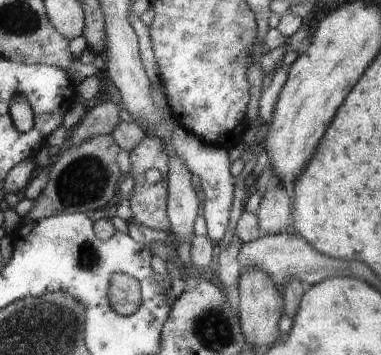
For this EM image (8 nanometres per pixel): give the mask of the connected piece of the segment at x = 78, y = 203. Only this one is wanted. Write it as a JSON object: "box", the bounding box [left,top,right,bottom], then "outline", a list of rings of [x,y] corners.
{"box":[17,135,123,229],"outline":[[[97,135],[89,137],[79,146],[63,147],[58,159],[51,166],[50,179],[42,195],[35,200],[35,204],[29,212],[21,219],[17,229],[21,224],[33,223],[43,217],[52,217],[63,213],[85,213],[97,208],[105,208],[117,194],[118,185],[123,179],[123,171],[119,168],[117,156],[121,152],[119,143],[113,135]]]}

